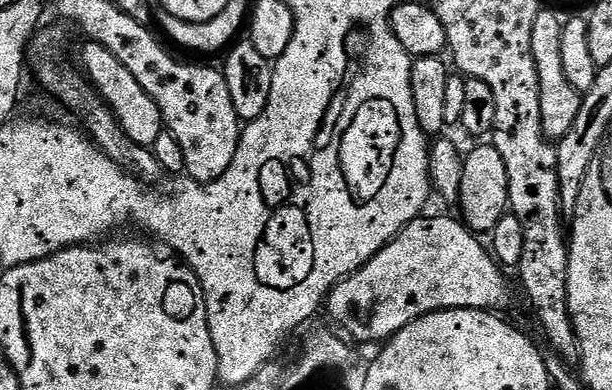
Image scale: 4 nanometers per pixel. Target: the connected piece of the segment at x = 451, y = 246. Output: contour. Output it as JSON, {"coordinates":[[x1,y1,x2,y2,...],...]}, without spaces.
{"coordinates":[[448,215,439,219,427,219,418,216,409,222,387,246,377,255,359,268,356,273,344,277,331,290,325,309,331,312,331,317,351,337,356,337,359,343,386,343,409,323,421,319,430,313,442,309,486,309,488,311,503,311,511,301,511,285,507,282,504,270,483,245,478,236,472,233,462,220,453,219]]}

